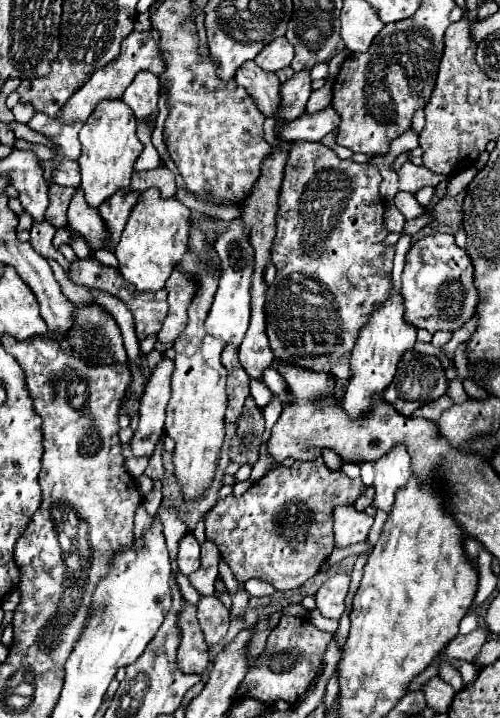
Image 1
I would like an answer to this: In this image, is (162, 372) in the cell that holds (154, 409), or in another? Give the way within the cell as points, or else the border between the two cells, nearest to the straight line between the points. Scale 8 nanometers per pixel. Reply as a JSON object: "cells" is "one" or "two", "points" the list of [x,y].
{"cells":"one","points":[[159,407]]}

